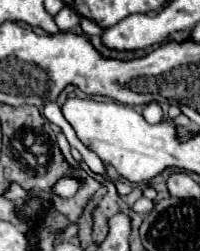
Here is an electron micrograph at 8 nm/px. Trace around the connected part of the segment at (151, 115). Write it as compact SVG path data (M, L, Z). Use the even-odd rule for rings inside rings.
M151 101L151 103L147 103L145 109L143 109L143 117L145 117L149 123L159 123L159 121L163 121L163 111L161 111L161 107L159 107L155 101Z

